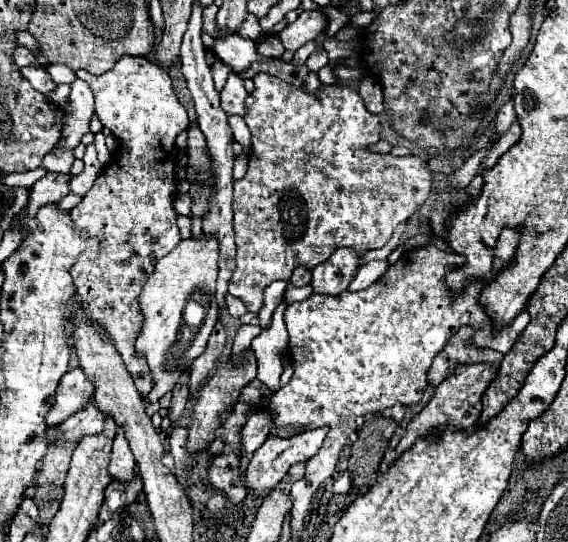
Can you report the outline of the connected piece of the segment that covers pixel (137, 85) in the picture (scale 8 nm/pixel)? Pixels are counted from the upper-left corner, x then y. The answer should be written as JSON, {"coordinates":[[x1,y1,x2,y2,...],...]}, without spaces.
{"coordinates":[[126,55,102,75,92,75,88,71,78,71,76,75,90,85,96,99,96,115,102,125,118,137,120,147,100,171,94,187,70,211,76,229,100,241,96,253,88,257,82,253,82,257,78,257,70,275,86,305,84,309,116,341,138,391,146,397,154,381,146,361,134,357,134,341,142,321,138,295,146,277,152,275,156,261,170,253,180,241,176,211,172,207,176,197,174,139,188,129,190,121,172,89,170,75,146,57]]}

